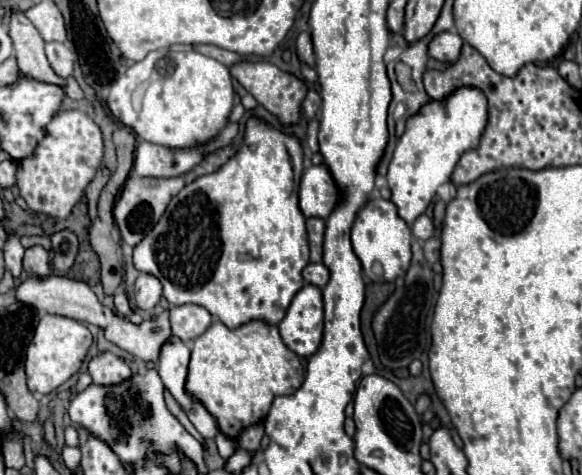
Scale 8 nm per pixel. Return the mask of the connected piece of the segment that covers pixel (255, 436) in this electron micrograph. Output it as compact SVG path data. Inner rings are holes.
M252 425L252 427L244 429L244 433L238 437L238 443L248 451L258 451L262 437L264 437L264 427L262 425Z

